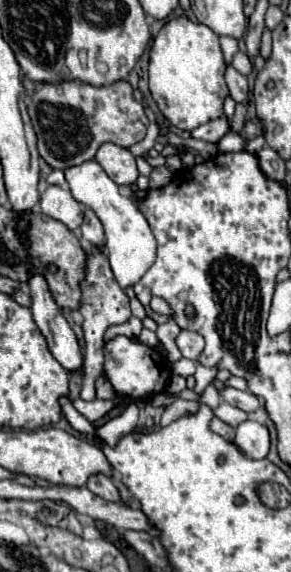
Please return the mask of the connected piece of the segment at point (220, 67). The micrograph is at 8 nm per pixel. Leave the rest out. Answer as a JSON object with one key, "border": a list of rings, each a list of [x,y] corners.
{"border":[[[186,17],[172,19],[164,25],[150,49],[150,91],[162,115],[178,129],[192,131],[222,115],[222,103],[228,95],[224,83],[224,59],[218,35],[202,23],[192,23]]]}

